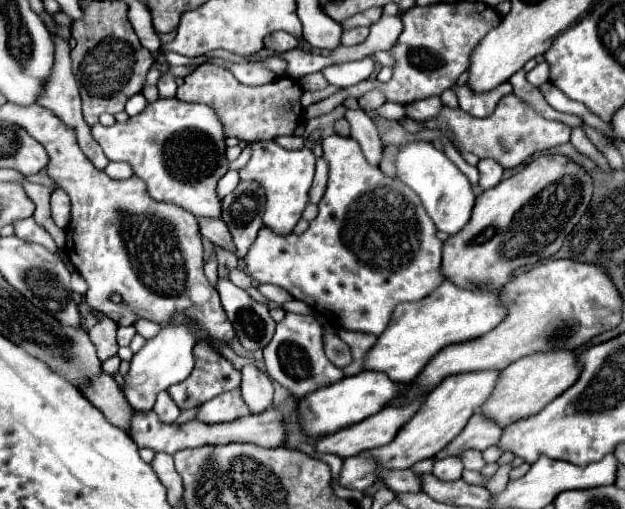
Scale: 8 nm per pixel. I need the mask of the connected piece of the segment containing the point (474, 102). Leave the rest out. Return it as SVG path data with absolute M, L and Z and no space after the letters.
M504 82L498 88L494 88L490 92L484 92L484 94L468 90L466 84L464 86L452 86L452 90L458 94L458 102L460 102L460 108L464 112L468 112L476 118L484 118L484 116L490 116L494 112L500 98L512 94L512 84Z

